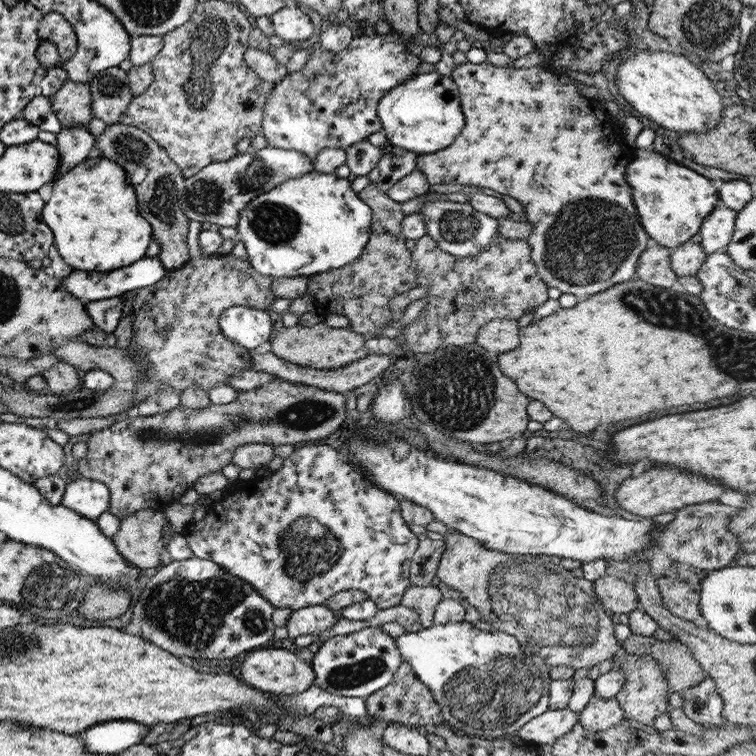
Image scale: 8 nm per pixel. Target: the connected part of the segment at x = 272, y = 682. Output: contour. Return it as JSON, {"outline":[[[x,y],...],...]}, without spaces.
{"outline":[[[267,647],[247,652],[240,665],[239,678],[252,688],[263,692],[294,695],[312,685],[314,672],[310,663],[303,663],[297,653],[283,647]]]}

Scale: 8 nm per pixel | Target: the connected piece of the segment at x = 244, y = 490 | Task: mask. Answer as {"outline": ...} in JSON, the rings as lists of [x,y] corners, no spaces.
{"outline":[[[327,444],[297,445],[289,456],[282,459],[281,469],[273,471],[269,477],[251,480],[239,480],[235,483],[233,491],[224,494],[219,500],[213,501],[207,508],[204,518],[199,522],[189,522],[181,532],[183,538],[190,546],[192,556],[200,560],[209,560],[223,568],[228,574],[235,576],[250,584],[253,590],[270,602],[274,608],[289,608],[297,610],[306,606],[323,605],[324,602],[336,592],[355,590],[364,592],[380,609],[386,609],[400,603],[402,594],[411,584],[409,582],[409,564],[417,548],[420,537],[411,533],[408,524],[403,521],[400,514],[400,502],[380,491],[375,485],[368,483],[355,471],[339,451]]]}

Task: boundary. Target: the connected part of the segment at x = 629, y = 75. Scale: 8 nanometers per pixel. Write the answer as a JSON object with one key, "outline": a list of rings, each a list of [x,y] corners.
{"outline":[[[639,52],[627,60],[621,60],[617,64],[615,75],[615,87],[619,95],[633,108],[633,112],[655,122],[667,130],[673,130],[676,134],[684,132],[705,132],[712,130],[722,119],[723,104],[721,96],[715,92],[713,84],[703,76],[699,68],[687,62],[684,56],[669,54],[667,52]]]}

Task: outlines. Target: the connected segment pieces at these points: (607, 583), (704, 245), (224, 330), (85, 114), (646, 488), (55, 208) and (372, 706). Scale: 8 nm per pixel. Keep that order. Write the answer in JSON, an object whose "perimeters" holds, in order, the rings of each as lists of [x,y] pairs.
{"perimeters":[[[[604,575],[592,582],[596,598],[604,604],[604,608],[615,614],[628,614],[639,608],[638,598],[628,580],[618,575]]],[[[718,204],[702,220],[698,233],[701,240],[698,242],[706,255],[723,250],[731,238],[734,227],[736,210],[731,210]]],[[[233,306],[218,316],[221,334],[243,348],[257,348],[269,340],[271,322],[267,310]]],[[[65,80],[61,89],[48,98],[51,110],[62,126],[82,126],[86,128],[91,120],[91,96],[85,83]]],[[[659,464],[651,466],[635,477],[628,477],[617,486],[613,494],[613,502],[625,512],[638,517],[654,517],[663,513],[679,511],[693,504],[716,501],[723,492],[721,484],[703,480],[690,472],[676,470],[672,466]]],[[[87,159],[54,180],[42,219],[53,232],[53,246],[72,270],[107,272],[129,266],[144,257],[151,242],[150,224],[137,212],[125,171],[111,160]]],[[[405,662],[399,665],[391,682],[372,692],[364,698],[365,710],[368,716],[379,718],[385,725],[404,725],[409,727],[424,726],[442,722],[440,708],[430,690],[412,673],[411,667]]]]}

